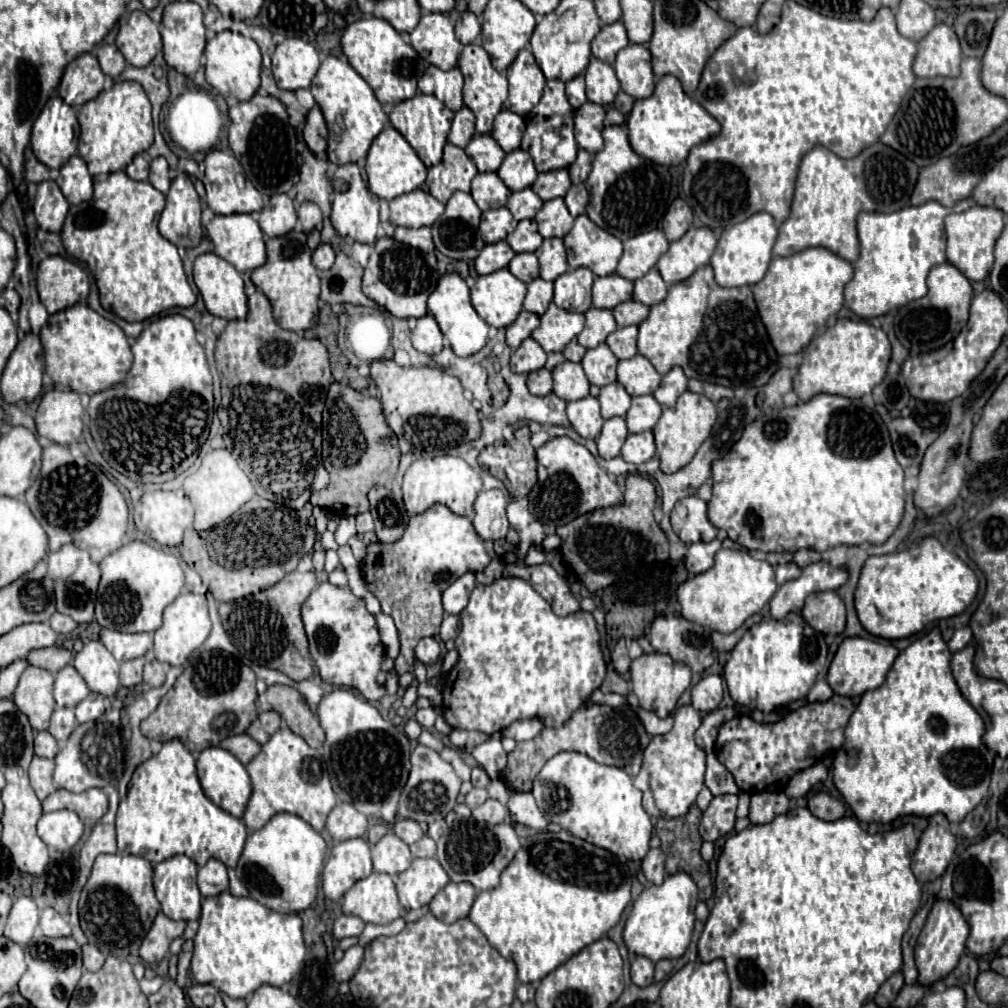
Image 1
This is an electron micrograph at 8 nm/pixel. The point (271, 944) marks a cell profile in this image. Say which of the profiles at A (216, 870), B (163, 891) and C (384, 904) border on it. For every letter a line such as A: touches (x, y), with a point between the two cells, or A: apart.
A: touches (215, 895)
B: touches (200, 908)
C: apart

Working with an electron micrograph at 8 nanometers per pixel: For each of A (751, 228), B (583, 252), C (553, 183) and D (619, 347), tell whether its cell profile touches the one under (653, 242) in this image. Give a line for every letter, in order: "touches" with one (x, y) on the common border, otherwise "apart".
A: apart
B: touches (620, 258)
C: apart
D: apart

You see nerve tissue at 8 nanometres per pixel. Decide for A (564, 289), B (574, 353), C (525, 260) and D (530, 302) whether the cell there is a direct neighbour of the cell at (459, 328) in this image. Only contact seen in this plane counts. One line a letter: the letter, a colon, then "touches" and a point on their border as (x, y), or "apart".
A: apart
B: apart
C: apart
D: apart

